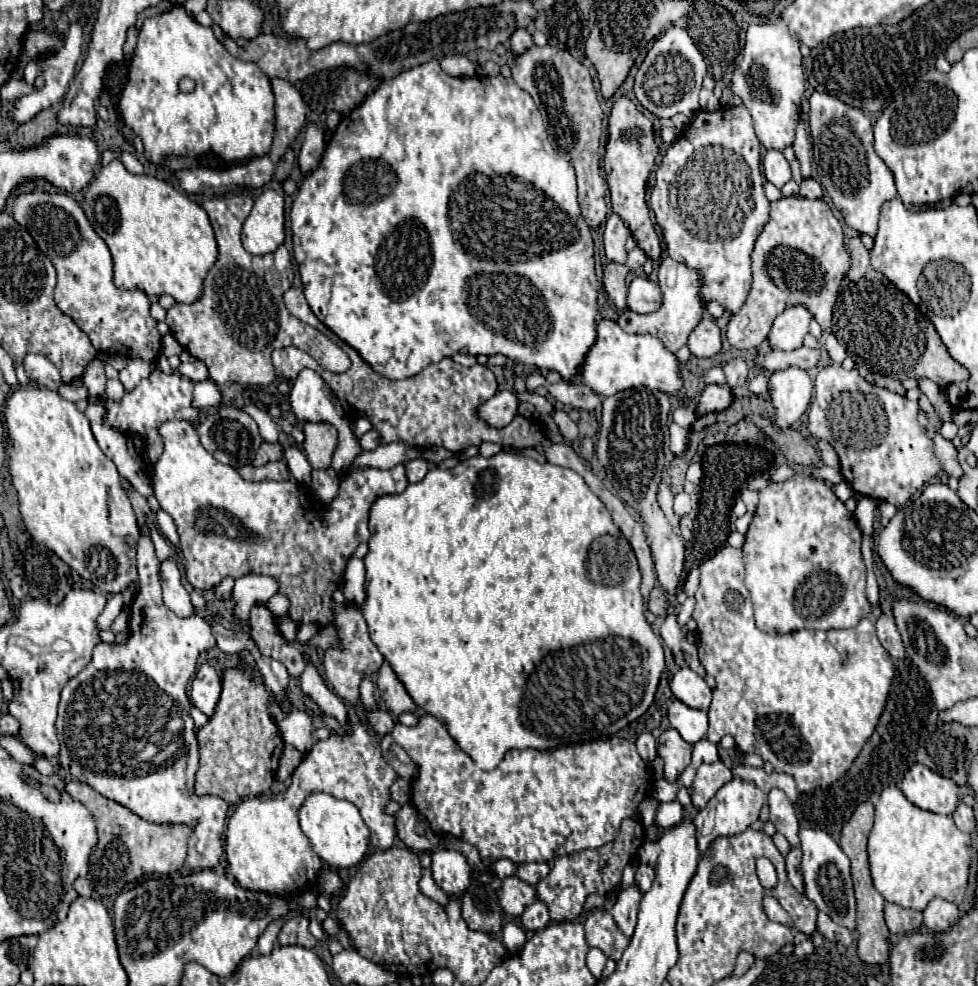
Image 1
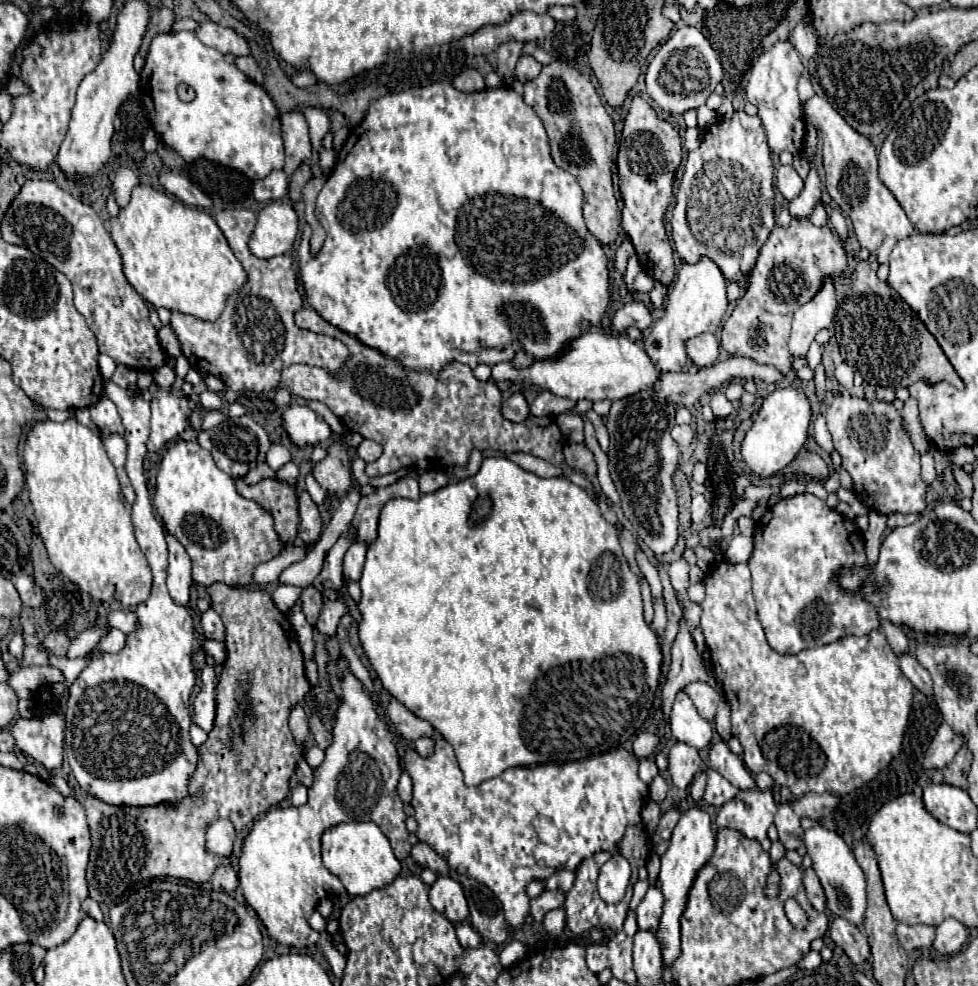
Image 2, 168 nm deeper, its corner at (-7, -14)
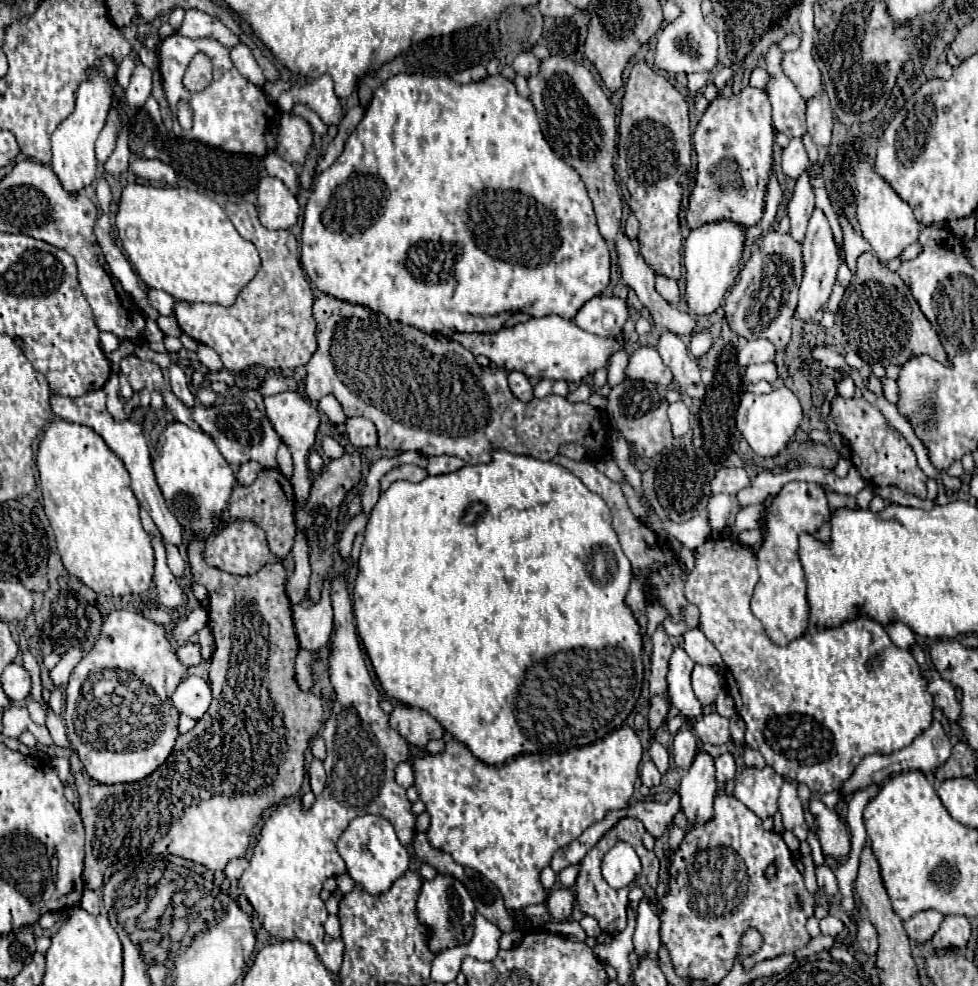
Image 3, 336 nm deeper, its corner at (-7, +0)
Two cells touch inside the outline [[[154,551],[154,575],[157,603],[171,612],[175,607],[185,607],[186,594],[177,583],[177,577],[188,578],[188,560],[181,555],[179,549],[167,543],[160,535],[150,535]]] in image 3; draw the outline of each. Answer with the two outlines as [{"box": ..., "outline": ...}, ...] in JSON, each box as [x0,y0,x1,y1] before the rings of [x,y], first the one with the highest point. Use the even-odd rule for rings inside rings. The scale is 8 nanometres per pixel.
[{"box":[150,535,186,612],"outline":[[[150,535],[151,545],[154,551],[154,575],[152,582],[155,585],[157,603],[171,612],[175,607],[185,607],[186,594],[179,587],[175,575],[169,570],[167,564],[167,551],[165,550],[164,539],[160,535]]]},{"box":[165,540,189,578],"outline":[[[165,540],[165,550],[167,551],[167,564],[169,565],[169,570],[175,578],[188,578],[189,577],[189,566],[188,560],[181,555],[179,549],[173,545],[170,545]]]}]

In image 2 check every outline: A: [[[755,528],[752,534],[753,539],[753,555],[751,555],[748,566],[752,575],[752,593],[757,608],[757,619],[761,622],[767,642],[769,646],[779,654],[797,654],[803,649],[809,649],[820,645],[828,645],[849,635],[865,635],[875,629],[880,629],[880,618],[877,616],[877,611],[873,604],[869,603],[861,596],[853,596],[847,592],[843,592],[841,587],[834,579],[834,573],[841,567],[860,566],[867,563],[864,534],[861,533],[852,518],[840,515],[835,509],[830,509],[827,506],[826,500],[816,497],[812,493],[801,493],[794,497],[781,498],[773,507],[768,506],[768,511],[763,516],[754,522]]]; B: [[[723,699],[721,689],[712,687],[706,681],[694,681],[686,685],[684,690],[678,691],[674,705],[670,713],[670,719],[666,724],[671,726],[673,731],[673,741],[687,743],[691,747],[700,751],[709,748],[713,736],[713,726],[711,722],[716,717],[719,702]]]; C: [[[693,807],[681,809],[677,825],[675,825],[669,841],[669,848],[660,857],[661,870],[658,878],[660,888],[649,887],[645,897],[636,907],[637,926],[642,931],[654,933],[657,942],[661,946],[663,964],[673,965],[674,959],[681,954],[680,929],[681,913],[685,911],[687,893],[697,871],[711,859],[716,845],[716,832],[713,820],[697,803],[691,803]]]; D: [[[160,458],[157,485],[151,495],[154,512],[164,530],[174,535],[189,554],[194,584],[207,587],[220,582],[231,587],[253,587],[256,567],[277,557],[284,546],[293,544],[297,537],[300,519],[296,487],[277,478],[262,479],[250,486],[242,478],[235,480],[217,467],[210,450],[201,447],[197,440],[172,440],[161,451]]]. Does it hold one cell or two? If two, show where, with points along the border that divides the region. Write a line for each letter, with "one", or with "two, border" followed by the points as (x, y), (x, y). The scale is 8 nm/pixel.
A: one
B: two, border (684, 689), (696, 710), (710, 722)
C: two, border (660, 888), (664, 902), (658, 929), (654, 933)
D: two, border (235, 480), (235, 488), (239, 494), (255, 501), (272, 516), (274, 532), (283, 546)

